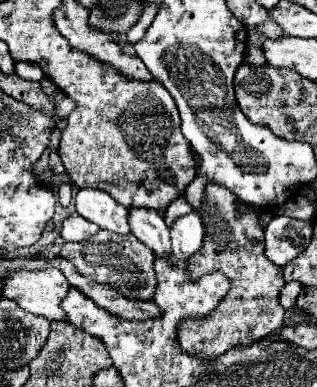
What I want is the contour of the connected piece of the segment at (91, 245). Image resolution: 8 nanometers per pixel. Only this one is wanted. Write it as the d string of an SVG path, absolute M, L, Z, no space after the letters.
M100 232L84 242L64 244L60 256L76 266L76 270L94 284L112 286L118 294L134 300L152 300L156 292L156 272L154 272L154 252L144 246L134 234L118 236L110 232Z

